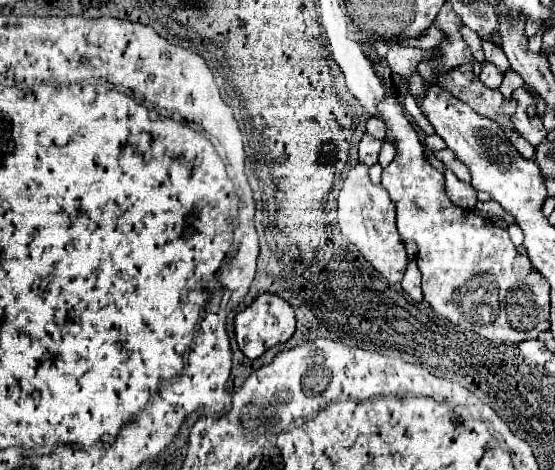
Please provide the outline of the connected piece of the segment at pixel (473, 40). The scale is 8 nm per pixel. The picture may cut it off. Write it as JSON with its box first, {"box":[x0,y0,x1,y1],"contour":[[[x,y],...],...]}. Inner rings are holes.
{"box":[460,25,485,64],"contour":[[[462,25],[460,28],[461,34],[468,44],[474,58],[478,63],[482,64],[485,61],[485,56],[481,46],[481,40],[479,36],[473,30],[470,30],[467,26]]]}

